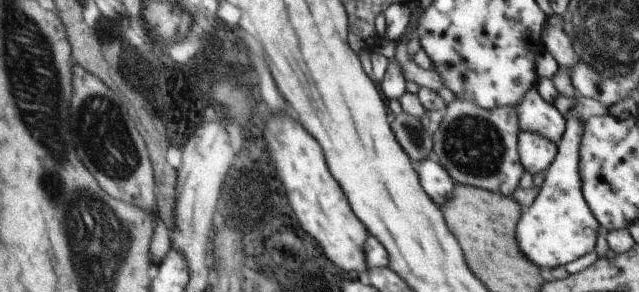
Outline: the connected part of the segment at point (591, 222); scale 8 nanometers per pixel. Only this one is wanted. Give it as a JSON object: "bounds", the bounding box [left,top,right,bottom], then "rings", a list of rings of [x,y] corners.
{"bounds":[515,95,608,268],"rings":[[[576,95],[576,105],[566,113],[565,131],[557,144],[557,155],[544,177],[538,197],[530,207],[522,206],[515,228],[520,252],[534,266],[556,268],[595,251],[599,224],[588,208],[581,191],[579,175],[579,146],[585,122],[593,116],[607,115],[608,109],[591,98]]]}

